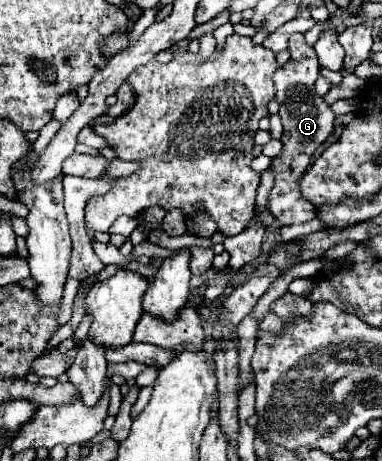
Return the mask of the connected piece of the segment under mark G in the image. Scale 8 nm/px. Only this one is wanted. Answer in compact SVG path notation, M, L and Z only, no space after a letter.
M296 34L296 40L290 40L290 62L282 66L274 74L274 84L276 84L276 100L280 102L280 116L284 124L284 134L282 134L282 144L284 152L272 160L274 168L274 188L268 198L268 208L270 212L282 222L282 224L300 224L316 218L314 206L302 198L300 194L300 178L304 170L310 166L312 154L318 152L320 144L328 138L328 134L334 128L334 114L330 106L324 104L320 96L314 92L314 82L318 78L318 58L312 46L304 42L302 34Z

